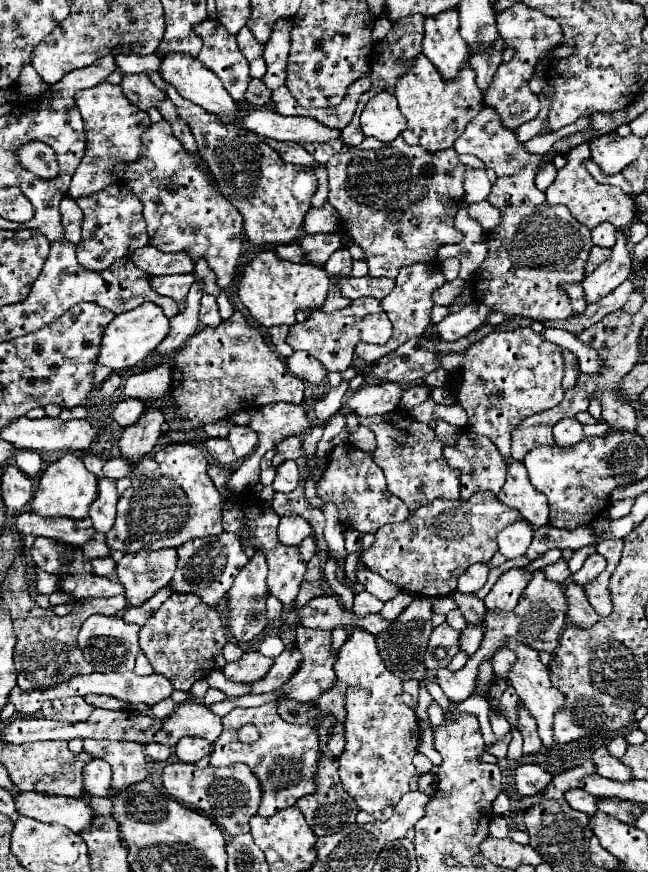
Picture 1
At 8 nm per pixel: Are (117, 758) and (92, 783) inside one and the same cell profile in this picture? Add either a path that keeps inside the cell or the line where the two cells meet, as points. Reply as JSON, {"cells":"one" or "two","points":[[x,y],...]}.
{"cells":"two","points":[[92,758],[99,758],[105,760],[111,766],[111,787],[113,793]]}

